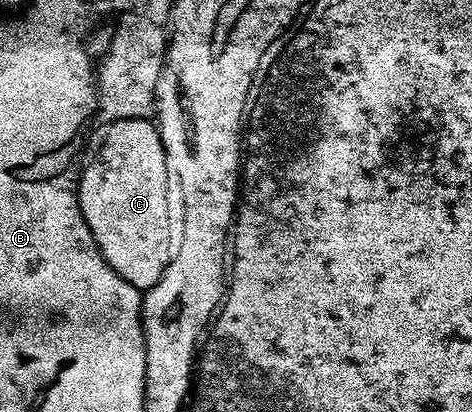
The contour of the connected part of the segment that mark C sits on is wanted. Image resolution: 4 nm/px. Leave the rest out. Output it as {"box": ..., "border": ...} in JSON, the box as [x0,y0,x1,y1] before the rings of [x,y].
{"box":[77,118,185,292],"border":[[[128,118],[112,123],[108,127],[105,139],[97,150],[97,155],[79,174],[77,199],[83,212],[83,220],[87,228],[91,228],[91,236],[107,264],[127,284],[142,292],[151,289],[163,276],[167,264],[175,260],[175,252],[179,252],[179,244],[183,244],[183,220],[185,219],[185,203],[180,193],[171,185],[171,175],[167,156],[163,148],[161,131],[147,118]]]}

